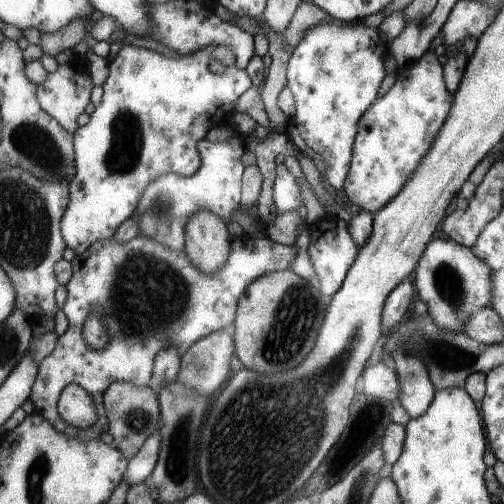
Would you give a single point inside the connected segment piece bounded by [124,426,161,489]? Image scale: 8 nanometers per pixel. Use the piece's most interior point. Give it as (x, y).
(140, 469)

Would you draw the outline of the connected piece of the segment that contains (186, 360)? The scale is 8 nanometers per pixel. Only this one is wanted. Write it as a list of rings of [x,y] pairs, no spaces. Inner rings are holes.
[[[224,329],[199,339],[181,356],[181,371],[175,381],[208,396],[218,393],[230,376],[234,344],[232,334]]]

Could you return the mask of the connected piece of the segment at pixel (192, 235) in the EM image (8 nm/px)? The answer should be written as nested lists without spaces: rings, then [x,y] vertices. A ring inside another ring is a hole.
[[[209,209],[198,211],[186,224],[185,254],[204,273],[220,271],[231,254],[224,220]]]

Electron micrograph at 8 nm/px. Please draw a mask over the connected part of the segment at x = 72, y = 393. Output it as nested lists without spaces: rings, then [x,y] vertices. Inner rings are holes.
[[[76,384],[66,386],[62,390],[58,413],[64,422],[78,428],[91,428],[98,419],[92,397]]]

